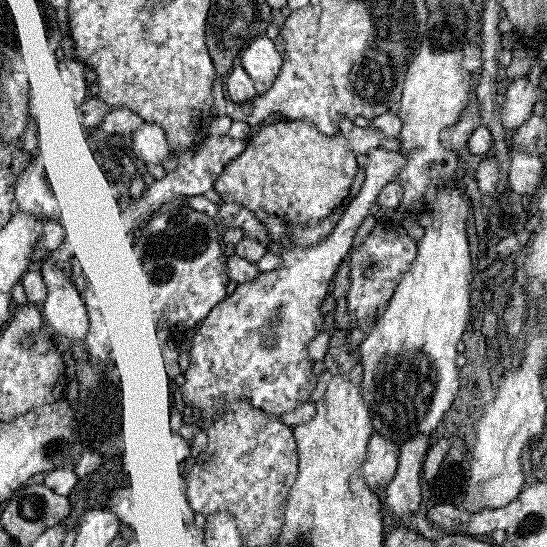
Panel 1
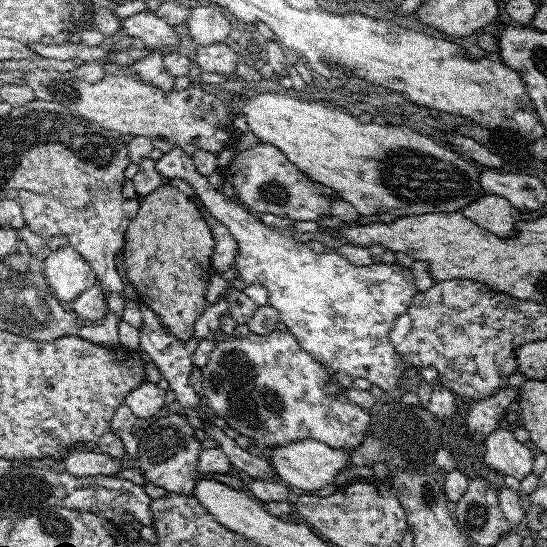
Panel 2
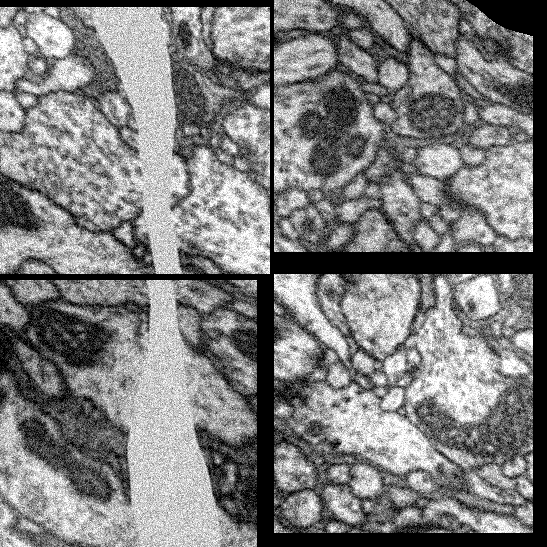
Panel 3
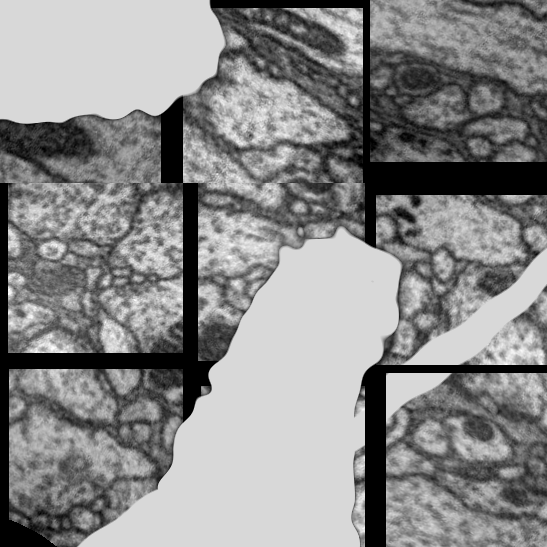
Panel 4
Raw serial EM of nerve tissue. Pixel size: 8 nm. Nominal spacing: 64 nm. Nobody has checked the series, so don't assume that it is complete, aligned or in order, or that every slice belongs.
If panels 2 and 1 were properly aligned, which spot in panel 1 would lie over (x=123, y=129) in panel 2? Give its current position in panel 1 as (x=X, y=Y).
(x=404, y=105)

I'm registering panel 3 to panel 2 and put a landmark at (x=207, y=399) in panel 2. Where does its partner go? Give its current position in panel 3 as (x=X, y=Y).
(x=374, y=137)

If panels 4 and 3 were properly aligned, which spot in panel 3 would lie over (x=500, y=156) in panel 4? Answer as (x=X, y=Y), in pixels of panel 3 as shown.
(x=360, y=477)

